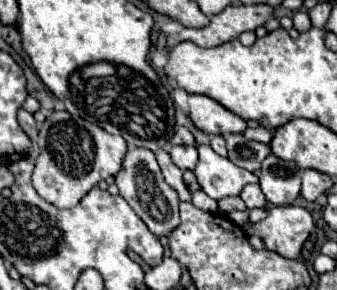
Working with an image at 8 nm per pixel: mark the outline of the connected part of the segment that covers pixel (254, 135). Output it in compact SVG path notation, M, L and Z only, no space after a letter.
M261 126L259 128L247 128L243 132L243 136L247 136L247 140L257 140L257 142L263 142L263 144L269 144L271 138L273 138L273 134L269 130L261 128Z

